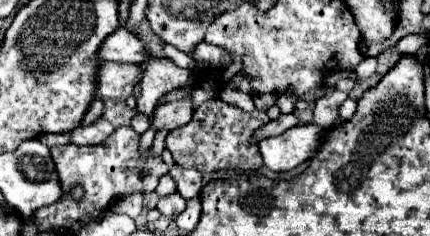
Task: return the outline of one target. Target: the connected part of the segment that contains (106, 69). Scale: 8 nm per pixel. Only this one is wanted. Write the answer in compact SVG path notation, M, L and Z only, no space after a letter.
M103 62L97 68L97 98L121 98L125 100L133 86L139 82L141 70L137 64L115 64L115 62Z

